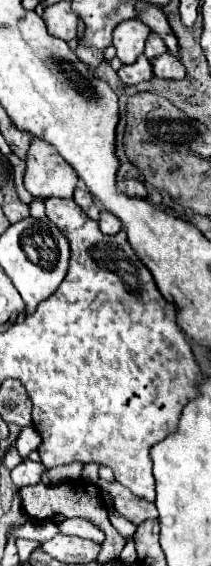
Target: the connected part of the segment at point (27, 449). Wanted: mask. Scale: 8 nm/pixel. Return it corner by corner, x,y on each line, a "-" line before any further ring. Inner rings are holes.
32,426
24,428
24,430
20,432
18,440
16,440
16,450
18,450
20,458
22,458
22,460
28,460
28,454
30,454
32,450
36,450
38,446
40,446
40,436
36,434
36,430
34,430

